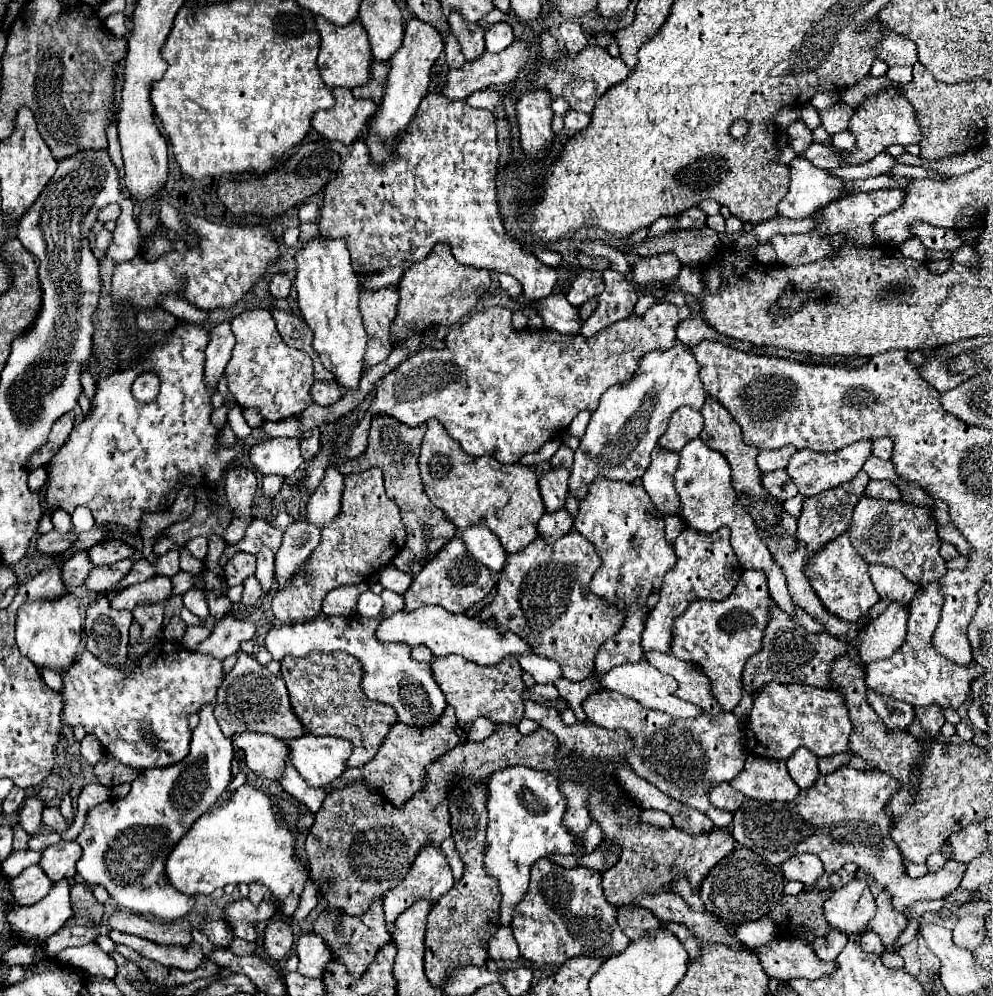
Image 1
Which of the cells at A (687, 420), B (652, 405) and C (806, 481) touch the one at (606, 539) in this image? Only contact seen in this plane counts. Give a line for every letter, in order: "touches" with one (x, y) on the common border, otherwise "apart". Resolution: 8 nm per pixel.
A: apart
B: touches (609, 479)
C: apart

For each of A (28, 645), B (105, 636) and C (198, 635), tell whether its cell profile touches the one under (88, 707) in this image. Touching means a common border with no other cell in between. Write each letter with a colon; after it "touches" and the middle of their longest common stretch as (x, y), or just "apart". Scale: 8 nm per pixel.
A: touches (71, 662)
B: touches (102, 661)
C: touches (186, 649)

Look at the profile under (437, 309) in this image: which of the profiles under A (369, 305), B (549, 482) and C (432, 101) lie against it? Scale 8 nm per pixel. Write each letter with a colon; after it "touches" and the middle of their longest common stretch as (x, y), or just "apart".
A: touches (394, 317)
B: apart
C: touches (452, 256)

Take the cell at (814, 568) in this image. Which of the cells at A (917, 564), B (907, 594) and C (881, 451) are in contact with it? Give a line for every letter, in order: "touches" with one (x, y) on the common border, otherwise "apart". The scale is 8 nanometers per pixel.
A: touches (856, 549)
B: touches (872, 582)
C: apart

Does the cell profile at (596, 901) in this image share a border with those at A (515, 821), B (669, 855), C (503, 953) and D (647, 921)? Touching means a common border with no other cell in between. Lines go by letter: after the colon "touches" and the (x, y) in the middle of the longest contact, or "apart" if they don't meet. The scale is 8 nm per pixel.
A: touches (527, 888)
B: touches (604, 894)
C: touches (515, 940)
D: touches (621, 928)

